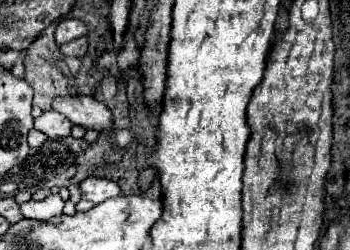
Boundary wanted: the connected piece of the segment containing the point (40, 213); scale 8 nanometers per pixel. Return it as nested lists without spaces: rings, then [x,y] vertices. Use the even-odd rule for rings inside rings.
[[[52,193],[52,195],[48,195],[42,201],[30,199],[30,201],[22,203],[20,205],[20,211],[28,219],[42,219],[42,221],[46,221],[46,219],[50,219],[54,215],[60,215],[62,213],[62,207],[64,207],[62,197],[56,195],[56,193]]]

